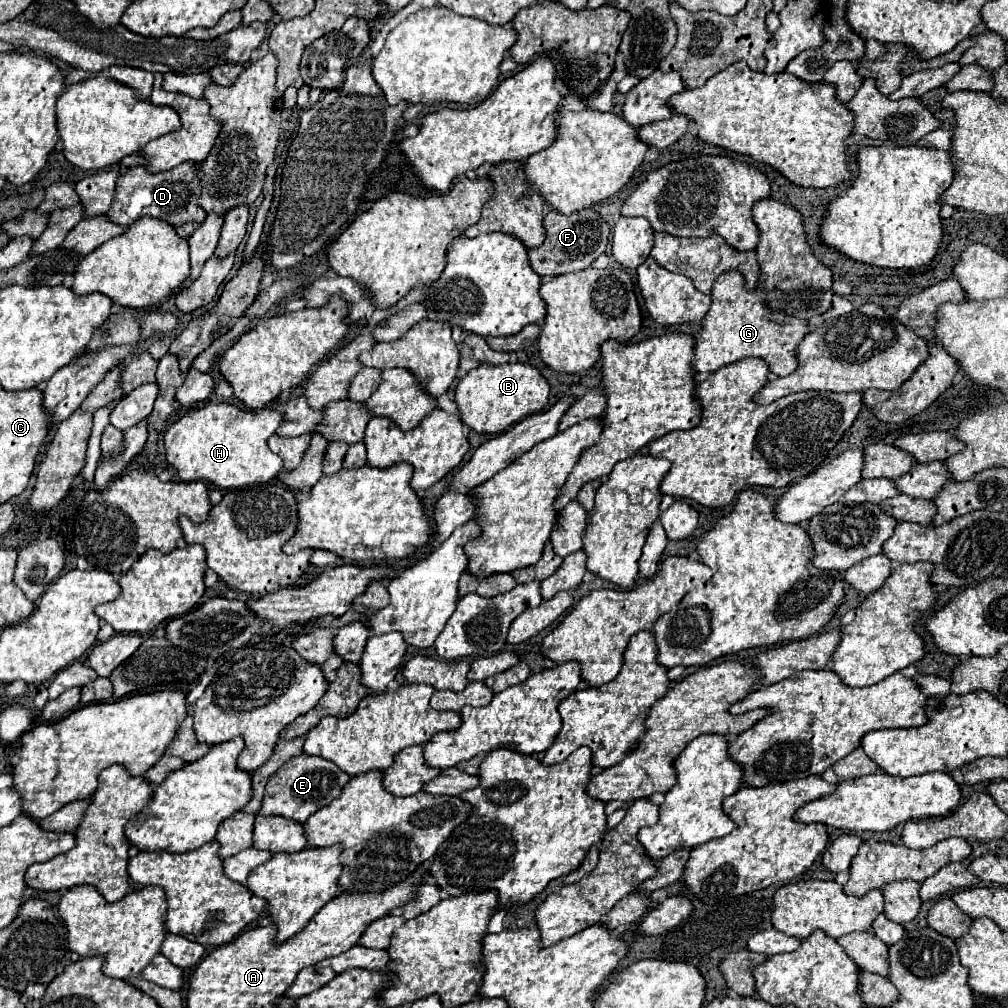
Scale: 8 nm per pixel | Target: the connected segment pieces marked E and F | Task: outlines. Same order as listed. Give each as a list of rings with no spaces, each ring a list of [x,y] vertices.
[[[306,753],[298,755],[298,757],[292,757],[268,781],[260,813],[264,813],[264,815],[282,815],[282,817],[304,823],[304,819],[308,819],[318,809],[322,809],[324,805],[334,801],[348,781],[350,781],[348,773],[342,771],[332,761],[326,761],[322,757],[312,757],[312,755],[306,755]]]
[[[550,207],[544,215],[544,229],[546,229],[544,243],[540,247],[532,247],[528,251],[532,269],[540,277],[562,275],[562,273],[586,269],[594,259],[598,259],[606,251],[608,235],[610,235],[608,223],[594,209],[582,209],[572,215],[562,215]]]

